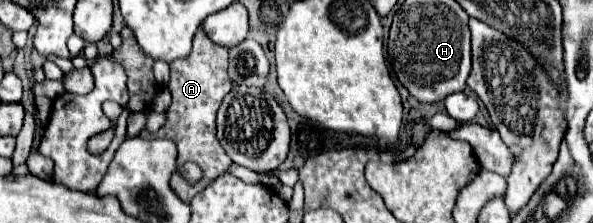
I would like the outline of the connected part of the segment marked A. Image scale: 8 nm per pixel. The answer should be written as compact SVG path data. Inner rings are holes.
M203 26L197 28L195 40L193 40L193 50L191 56L185 60L175 60L171 62L171 80L169 80L169 90L171 90L171 106L165 112L167 122L155 132L155 134L145 134L147 138L167 138L177 144L177 166L183 166L187 162L193 162L201 168L203 176L197 182L187 182L179 170L171 174L171 188L173 192L189 204L191 198L209 184L209 180L225 174L231 168L231 160L221 148L219 140L215 138L215 118L217 110L221 106L221 100L231 92L231 80L227 76L227 48L215 44L203 30Z

